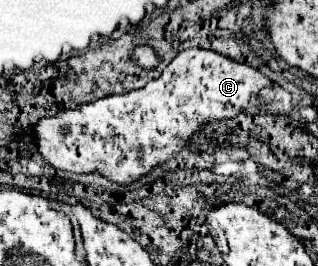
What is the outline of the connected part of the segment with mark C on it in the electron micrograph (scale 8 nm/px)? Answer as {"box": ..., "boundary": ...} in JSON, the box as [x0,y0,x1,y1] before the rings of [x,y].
{"box":[36,48,292,184],"boundary":[[[192,48],[180,52],[166,68],[164,72],[148,82],[142,90],[134,90],[120,96],[108,96],[102,100],[94,100],[88,104],[82,104],[78,110],[62,110],[60,114],[52,118],[42,118],[36,126],[36,138],[38,138],[38,150],[40,154],[54,166],[66,172],[100,172],[106,178],[128,184],[142,174],[146,174],[152,166],[166,162],[170,156],[178,154],[178,150],[184,146],[184,142],[204,124],[210,120],[226,120],[234,118],[240,112],[246,114],[288,114],[292,110],[290,92],[286,92],[280,84],[272,82],[268,76],[264,76],[260,70],[236,62],[220,52],[204,50],[204,48]]]}

